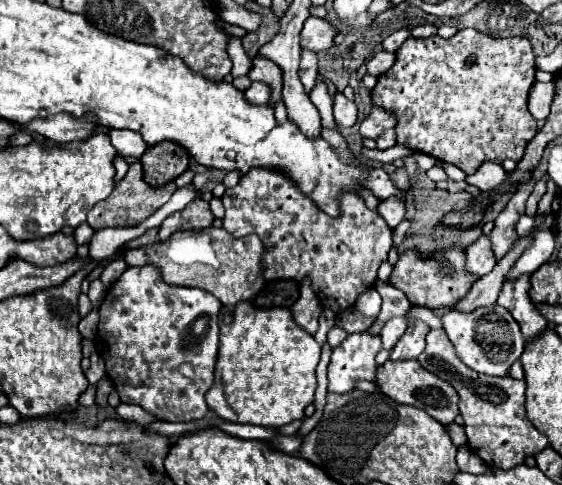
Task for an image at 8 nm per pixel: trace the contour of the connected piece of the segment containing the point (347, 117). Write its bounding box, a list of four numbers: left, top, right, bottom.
[334,94,358,126]

